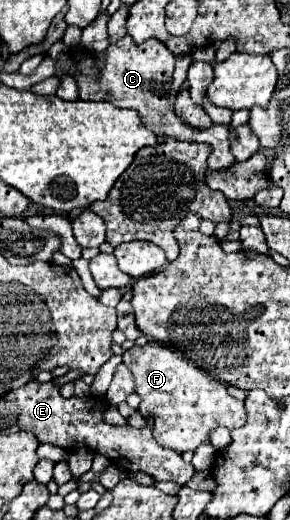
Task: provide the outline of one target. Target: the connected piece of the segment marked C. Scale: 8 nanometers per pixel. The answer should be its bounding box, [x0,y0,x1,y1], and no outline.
[68,36,234,170]

